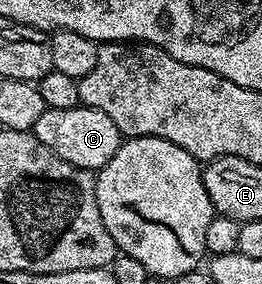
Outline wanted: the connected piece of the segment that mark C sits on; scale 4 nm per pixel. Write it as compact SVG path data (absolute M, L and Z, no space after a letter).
M81 103L68 111L46 109L44 115L40 115L40 119L36 119L32 131L36 135L36 139L40 139L40 143L44 143L44 147L48 147L48 151L60 155L60 159L64 159L64 163L72 163L72 167L91 171L103 169L108 163L108 159L112 159L112 155L116 155L119 145L124 140L116 123L112 123L112 119L108 119L108 115L104 115L104 111L96 111Z

